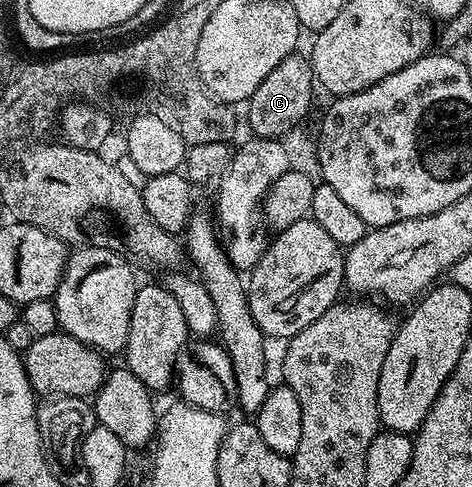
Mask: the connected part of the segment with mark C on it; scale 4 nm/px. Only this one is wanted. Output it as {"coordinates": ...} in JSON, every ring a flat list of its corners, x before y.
{"coordinates":[[294,52,288,58,275,66,259,84,249,100,249,126,254,135,259,138,284,139,288,130,293,130,309,114,309,105,313,102,315,79,313,68,308,57]]}

